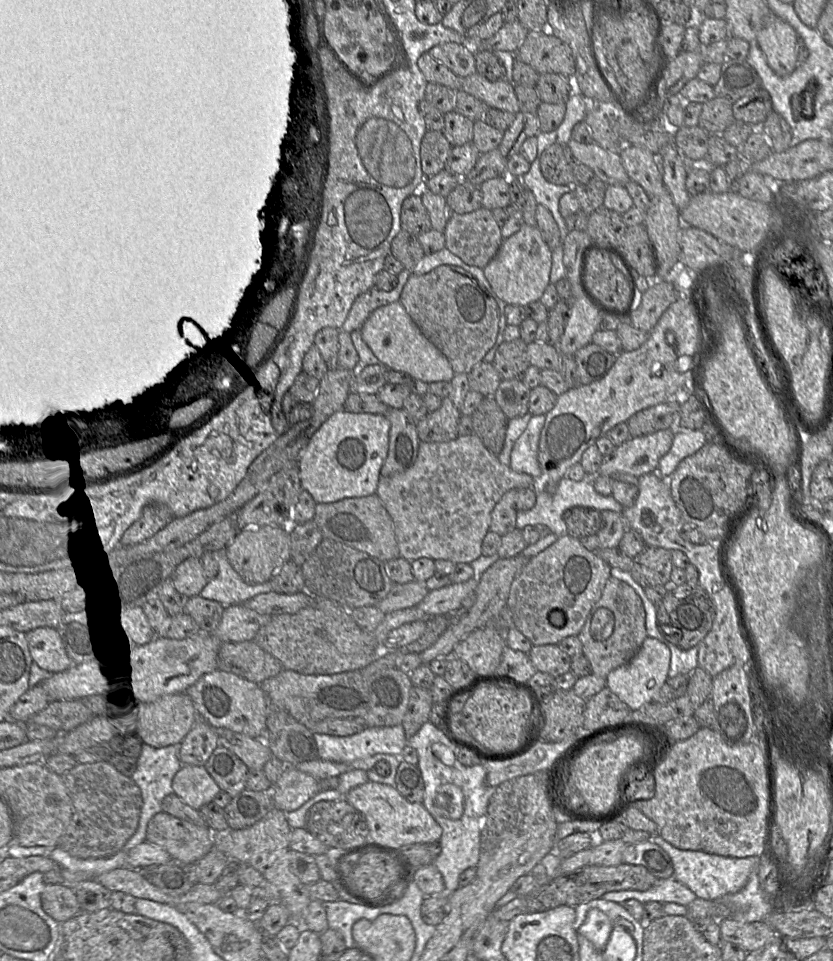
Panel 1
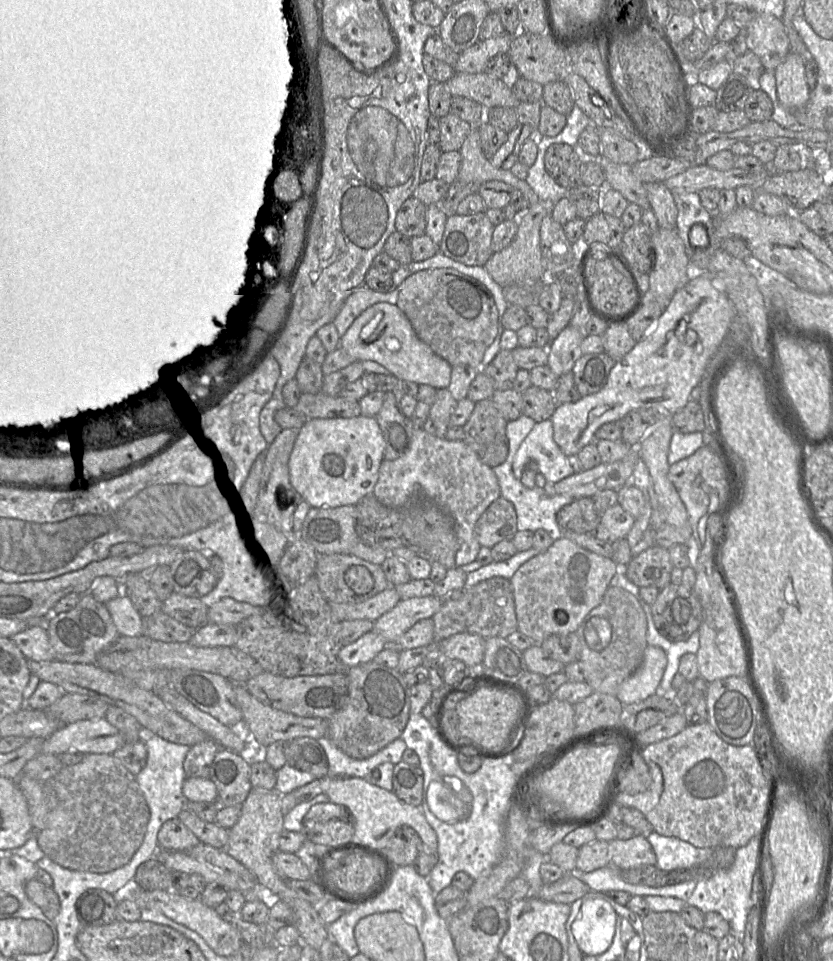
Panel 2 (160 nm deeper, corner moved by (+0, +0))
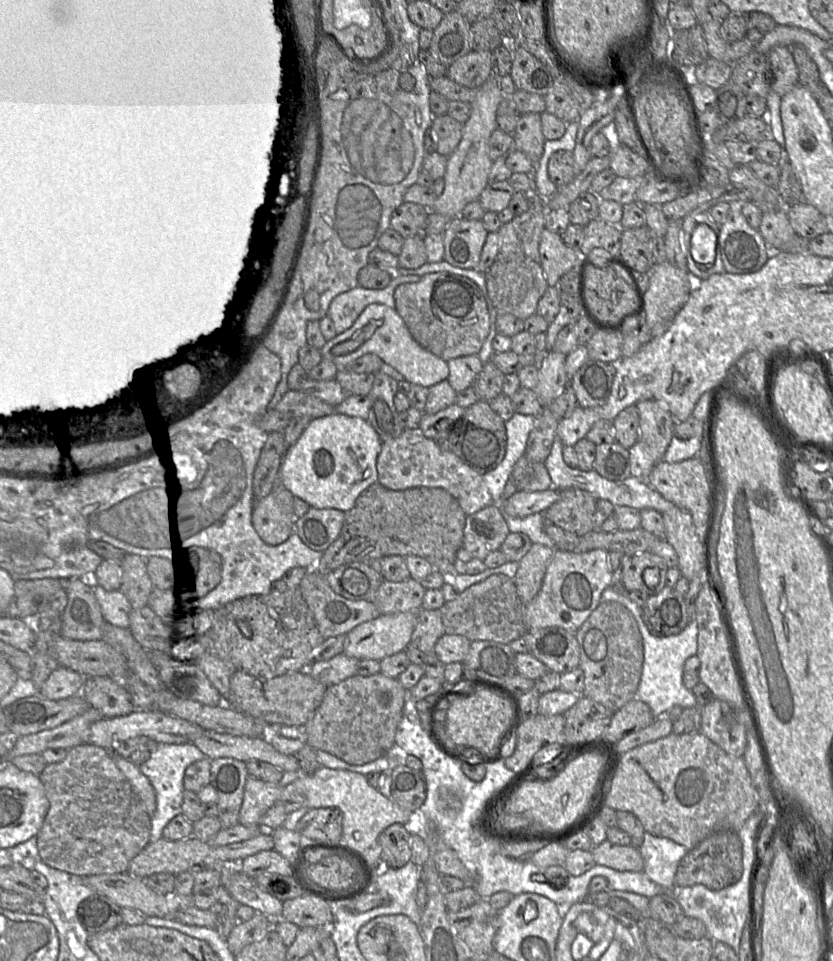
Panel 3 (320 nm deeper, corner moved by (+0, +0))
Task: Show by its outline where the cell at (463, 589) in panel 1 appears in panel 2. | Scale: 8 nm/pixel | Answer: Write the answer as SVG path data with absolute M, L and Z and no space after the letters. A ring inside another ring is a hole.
M435 595L401 600L391 610L374 621L373 631L393 643L422 619L432 618L441 608L445 598Z

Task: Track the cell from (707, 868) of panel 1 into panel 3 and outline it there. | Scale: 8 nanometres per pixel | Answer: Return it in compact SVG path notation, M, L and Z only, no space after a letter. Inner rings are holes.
M645 831L639 852L644 861L643 872L653 882L672 889L678 864L688 852L688 848L671 839L657 837Z

